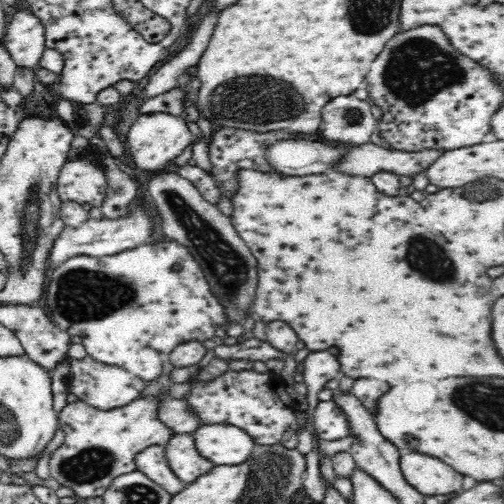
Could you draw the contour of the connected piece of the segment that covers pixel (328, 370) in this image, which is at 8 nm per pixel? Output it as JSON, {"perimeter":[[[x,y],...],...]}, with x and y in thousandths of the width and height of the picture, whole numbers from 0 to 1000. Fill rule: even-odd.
{"perimeter":[[[619,696],[603,714],[603,758],[611,772],[615,812],[633,798],[633,780],[655,754],[677,746],[675,710],[647,696]]]}

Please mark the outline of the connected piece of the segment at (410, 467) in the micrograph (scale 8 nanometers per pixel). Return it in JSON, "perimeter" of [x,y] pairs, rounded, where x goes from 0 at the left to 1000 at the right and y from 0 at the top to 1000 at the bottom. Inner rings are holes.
{"perimeter":[[[829,897],[808,899],[796,905],[796,929],[810,958],[843,986],[921,974],[921,944],[869,909]]]}

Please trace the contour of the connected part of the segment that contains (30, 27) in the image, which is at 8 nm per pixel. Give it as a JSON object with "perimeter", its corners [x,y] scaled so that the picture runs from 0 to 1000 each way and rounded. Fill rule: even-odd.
{"perimeter":[[[54,18],[22,20],[4,89],[36,135],[75,131],[91,97],[83,46]]]}

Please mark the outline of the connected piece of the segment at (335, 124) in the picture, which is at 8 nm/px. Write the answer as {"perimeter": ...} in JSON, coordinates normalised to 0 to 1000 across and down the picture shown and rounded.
{"perimeter":[[[671,190],[671,194],[655,198],[639,214],[639,266],[651,278],[694,282],[698,288],[734,284],[738,266],[748,260],[748,238],[738,228],[736,212],[734,202],[714,198],[706,190]]]}

